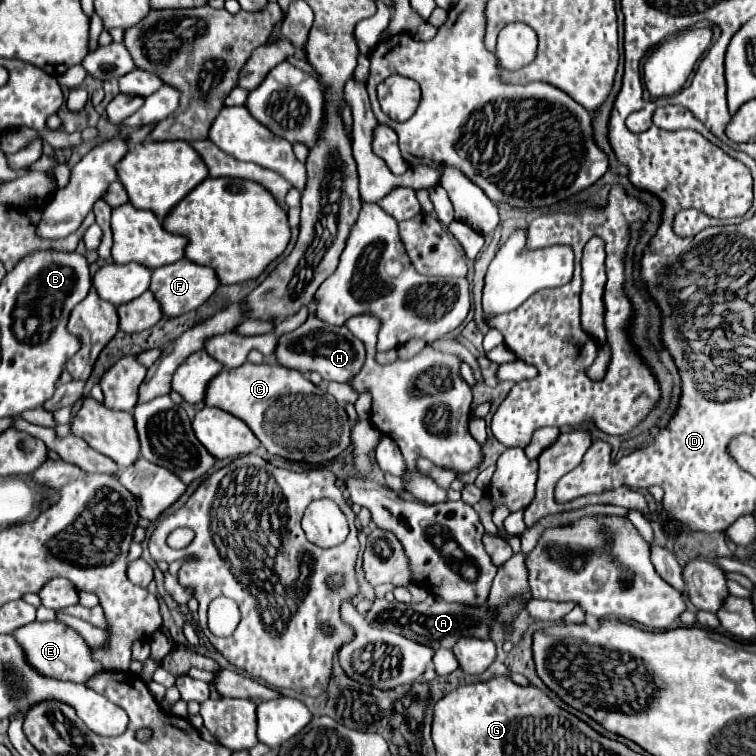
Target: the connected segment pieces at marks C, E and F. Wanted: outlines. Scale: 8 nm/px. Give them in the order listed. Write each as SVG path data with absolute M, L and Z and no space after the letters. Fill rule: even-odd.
M244 363L234 371L222 371L210 381L204 405L230 411L242 419L266 447L270 455L280 455L290 461L320 465L340 457L350 445L350 423L346 409L316 395L318 387L304 379L300 371L278 363Z
M62 621L28 623L26 627L20 627L18 631L14 631L14 639L22 647L26 661L30 661L30 665L42 677L62 679L62 681L72 681L72 683L84 683L96 671L102 671L102 665L90 657L90 647L86 645L86 641L74 629L64 625Z
M186 257L180 259L178 263L170 263L170 265L154 269L152 283L150 283L150 291L154 293L154 297L162 305L164 315L170 315L170 317L178 317L182 313L198 309L214 293L216 287L218 287L216 273L210 267L196 265L196 263L188 261Z

